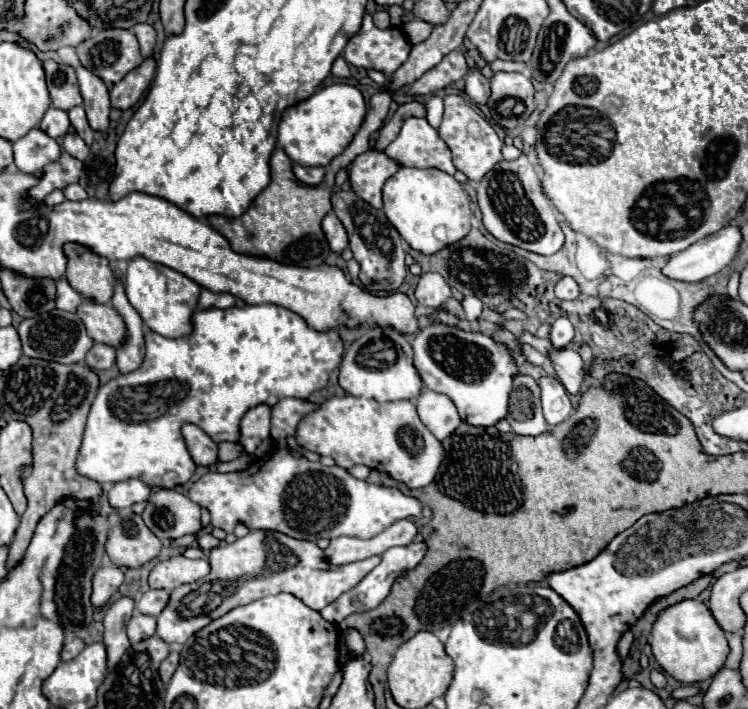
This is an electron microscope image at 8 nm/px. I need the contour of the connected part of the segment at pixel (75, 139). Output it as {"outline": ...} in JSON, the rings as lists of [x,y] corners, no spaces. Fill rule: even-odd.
{"outline":[[[76,132],[66,134],[62,146],[64,146],[64,150],[66,150],[70,156],[74,156],[74,158],[78,158],[78,160],[86,160],[86,156],[88,156],[88,146],[84,144],[84,140],[82,140]]]}

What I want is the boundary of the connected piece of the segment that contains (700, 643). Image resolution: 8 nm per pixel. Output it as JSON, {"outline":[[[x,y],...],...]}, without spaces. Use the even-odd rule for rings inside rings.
{"outline":[[[684,600],[672,608],[666,608],[658,616],[648,642],[662,670],[682,684],[710,680],[724,666],[730,652],[724,630],[718,626],[710,610],[700,600]]]}

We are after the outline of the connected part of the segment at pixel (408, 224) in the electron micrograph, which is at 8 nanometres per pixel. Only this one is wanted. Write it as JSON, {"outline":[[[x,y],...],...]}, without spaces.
{"outline":[[[402,166],[384,184],[384,212],[400,236],[422,254],[436,254],[438,250],[460,242],[468,236],[472,224],[470,196],[464,192],[460,182],[436,168],[420,170]]]}

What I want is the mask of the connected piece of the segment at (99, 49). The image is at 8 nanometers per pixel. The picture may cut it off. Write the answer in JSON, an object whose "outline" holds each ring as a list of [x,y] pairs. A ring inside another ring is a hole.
{"outline":[[[106,28],[96,30],[88,40],[76,46],[78,60],[102,82],[120,82],[130,70],[142,62],[138,40],[132,30]]]}

